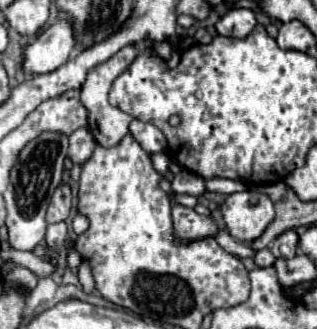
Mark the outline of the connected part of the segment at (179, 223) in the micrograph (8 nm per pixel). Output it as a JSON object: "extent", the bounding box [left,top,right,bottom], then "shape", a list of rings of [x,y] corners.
{"extent":[172,204,218,242],"shape":[[[172,204],[172,222],[174,234],[180,242],[214,236],[218,230],[214,222],[208,222],[208,216],[192,216],[192,212],[176,212],[176,204]]]}

